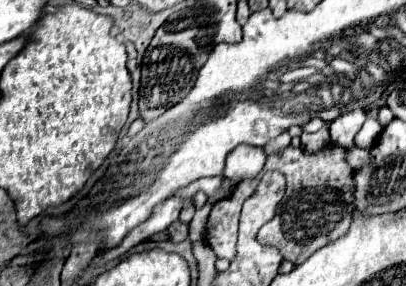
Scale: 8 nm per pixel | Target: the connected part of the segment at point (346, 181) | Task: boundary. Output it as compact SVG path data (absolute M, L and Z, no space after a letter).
M333 143L315 153L289 145L283 151L267 157L261 175L271 169L281 171L287 177L287 195L279 205L275 219L259 229L257 239L263 245L277 247L287 261L299 265L307 261L315 251L347 233L355 211L353 169L345 161L345 149Z

